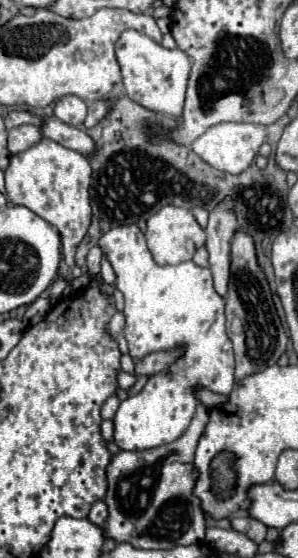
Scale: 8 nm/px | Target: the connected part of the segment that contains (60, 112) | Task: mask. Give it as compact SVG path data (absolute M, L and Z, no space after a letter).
M64 96L54 104L54 116L70 126L80 126L86 118L86 102L78 96Z

